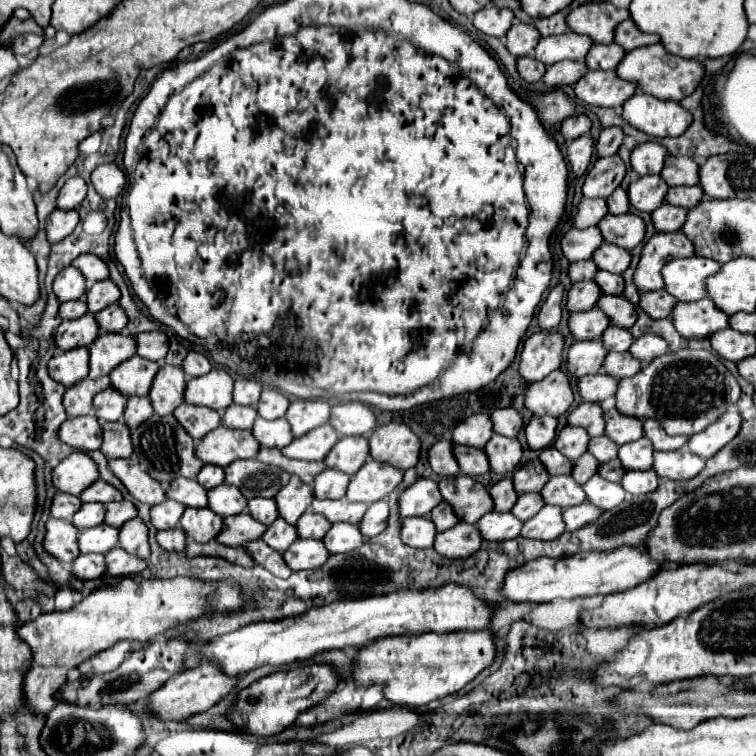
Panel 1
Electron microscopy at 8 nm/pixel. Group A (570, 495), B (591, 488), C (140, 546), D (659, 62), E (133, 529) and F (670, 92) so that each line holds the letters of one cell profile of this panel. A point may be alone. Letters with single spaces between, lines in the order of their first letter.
A
B
C E
D F

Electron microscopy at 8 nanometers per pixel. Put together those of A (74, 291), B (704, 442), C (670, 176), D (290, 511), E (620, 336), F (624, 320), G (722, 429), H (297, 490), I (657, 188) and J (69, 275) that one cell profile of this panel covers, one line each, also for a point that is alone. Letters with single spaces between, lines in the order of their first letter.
A J
B G
C
D H
E
F
I

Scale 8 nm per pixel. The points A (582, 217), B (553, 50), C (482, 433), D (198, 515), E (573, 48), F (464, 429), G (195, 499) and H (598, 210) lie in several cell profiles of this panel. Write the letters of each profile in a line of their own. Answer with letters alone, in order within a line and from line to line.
A H
B E
C F
D
G

